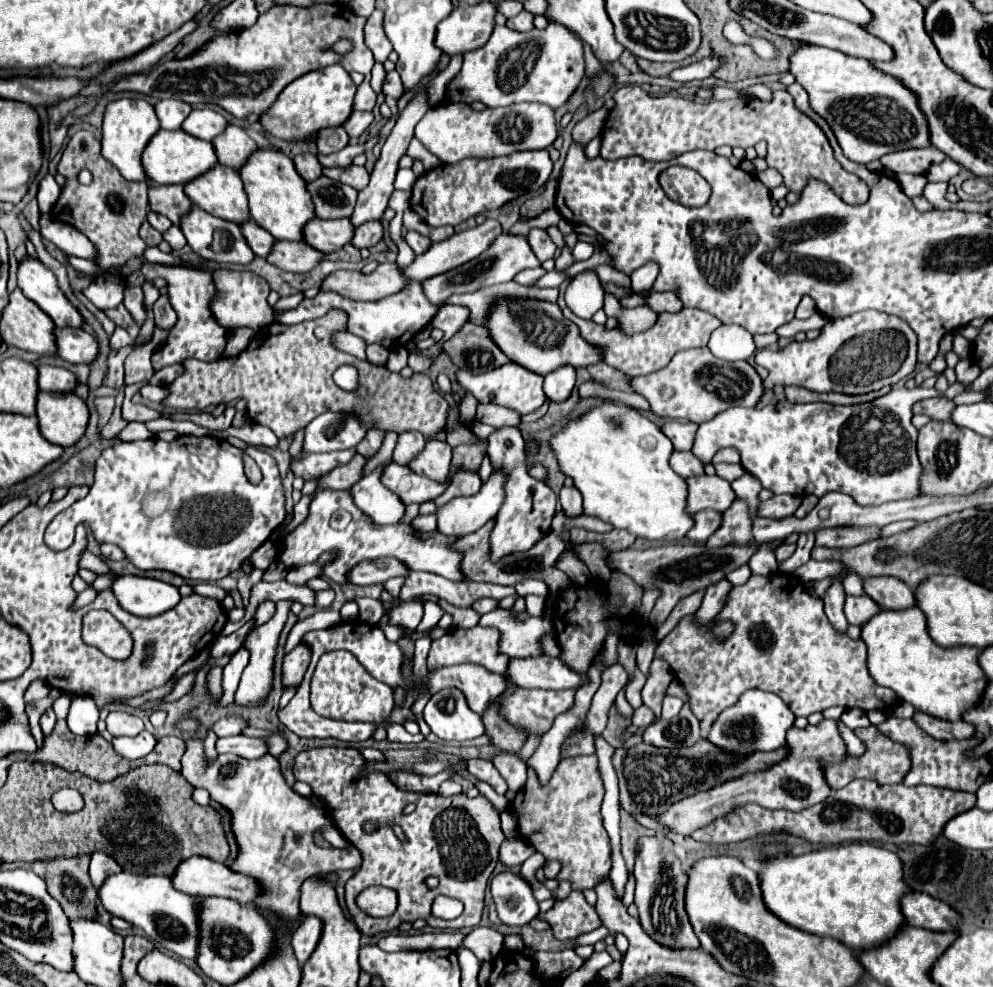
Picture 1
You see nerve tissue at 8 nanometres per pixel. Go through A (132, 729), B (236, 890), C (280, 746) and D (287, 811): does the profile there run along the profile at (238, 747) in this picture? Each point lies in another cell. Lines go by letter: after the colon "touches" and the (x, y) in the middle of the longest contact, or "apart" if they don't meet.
A: apart
B: apart
C: touches (267, 745)
D: touches (241, 756)

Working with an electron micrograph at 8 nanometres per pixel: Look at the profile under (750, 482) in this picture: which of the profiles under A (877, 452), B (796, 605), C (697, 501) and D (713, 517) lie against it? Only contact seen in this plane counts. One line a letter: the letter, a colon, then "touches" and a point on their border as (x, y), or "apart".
A: touches (755, 477)
B: apart
C: touches (733, 490)
D: apart

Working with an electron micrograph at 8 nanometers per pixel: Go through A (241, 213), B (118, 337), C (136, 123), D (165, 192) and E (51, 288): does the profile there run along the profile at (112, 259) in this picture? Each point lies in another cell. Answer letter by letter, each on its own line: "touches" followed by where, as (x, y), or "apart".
A: apart
B: apart
C: touches (117, 167)
D: touches (147, 198)
E: apart

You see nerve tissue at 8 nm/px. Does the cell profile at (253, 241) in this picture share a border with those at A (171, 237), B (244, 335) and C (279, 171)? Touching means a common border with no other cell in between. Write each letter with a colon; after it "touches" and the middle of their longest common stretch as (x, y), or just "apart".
A: apart
B: apart
C: touches (264, 228)

